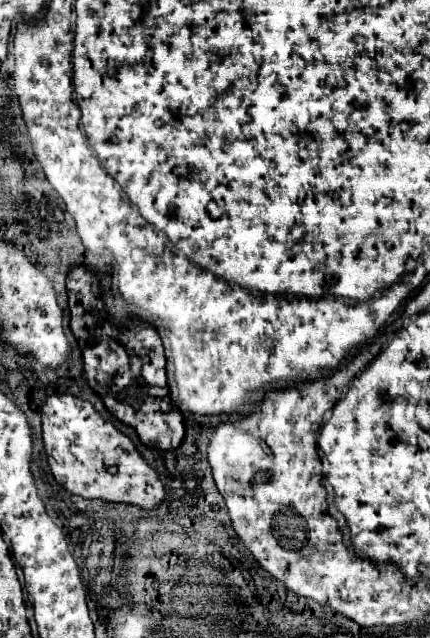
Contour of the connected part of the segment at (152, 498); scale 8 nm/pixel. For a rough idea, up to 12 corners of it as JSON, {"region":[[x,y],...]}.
{"region":[[90,402],[42,406],[50,470],[82,498],[158,508],[166,488]]}

